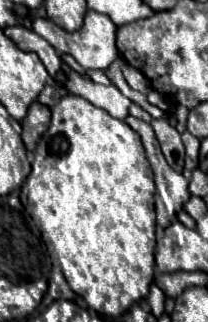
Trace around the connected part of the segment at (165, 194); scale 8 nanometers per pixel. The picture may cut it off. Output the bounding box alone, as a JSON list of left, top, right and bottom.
[125,117,191,228]

